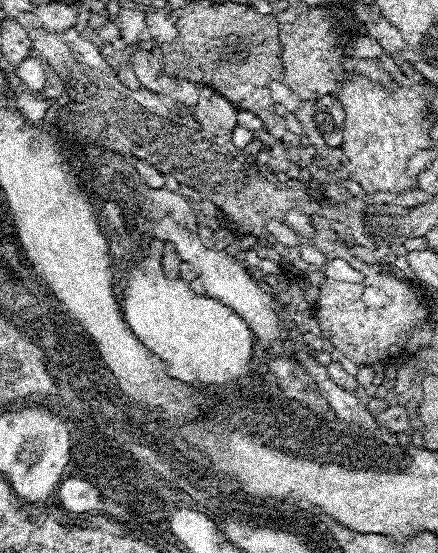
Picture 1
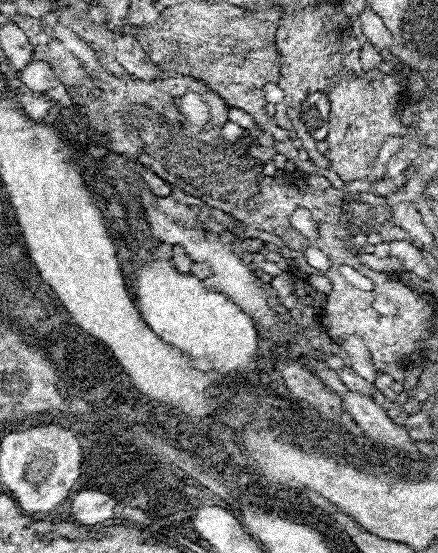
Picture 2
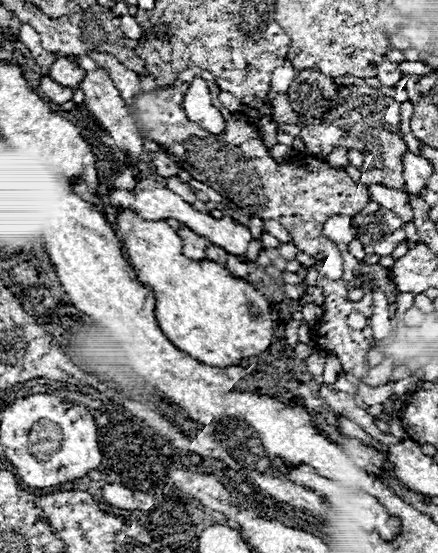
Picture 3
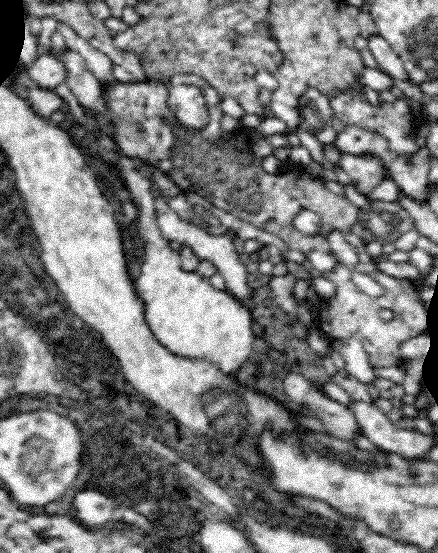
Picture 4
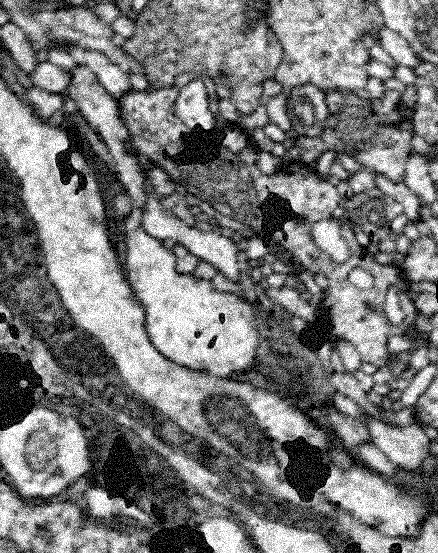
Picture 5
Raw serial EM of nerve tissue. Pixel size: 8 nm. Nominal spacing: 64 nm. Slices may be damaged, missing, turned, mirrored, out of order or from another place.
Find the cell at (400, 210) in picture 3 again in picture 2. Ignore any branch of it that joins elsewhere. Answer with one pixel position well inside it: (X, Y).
(406, 216)

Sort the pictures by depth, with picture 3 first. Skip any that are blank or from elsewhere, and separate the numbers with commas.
3, 5, 4, 2, 1

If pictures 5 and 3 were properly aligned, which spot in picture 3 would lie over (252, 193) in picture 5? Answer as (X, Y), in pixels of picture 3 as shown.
(260, 186)

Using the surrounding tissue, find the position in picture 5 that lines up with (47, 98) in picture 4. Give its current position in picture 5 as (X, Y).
(45, 104)

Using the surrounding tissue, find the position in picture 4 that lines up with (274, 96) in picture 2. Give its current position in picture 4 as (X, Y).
(268, 85)

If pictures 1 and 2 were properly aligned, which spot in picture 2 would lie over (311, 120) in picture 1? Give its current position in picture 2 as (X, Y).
(300, 117)

